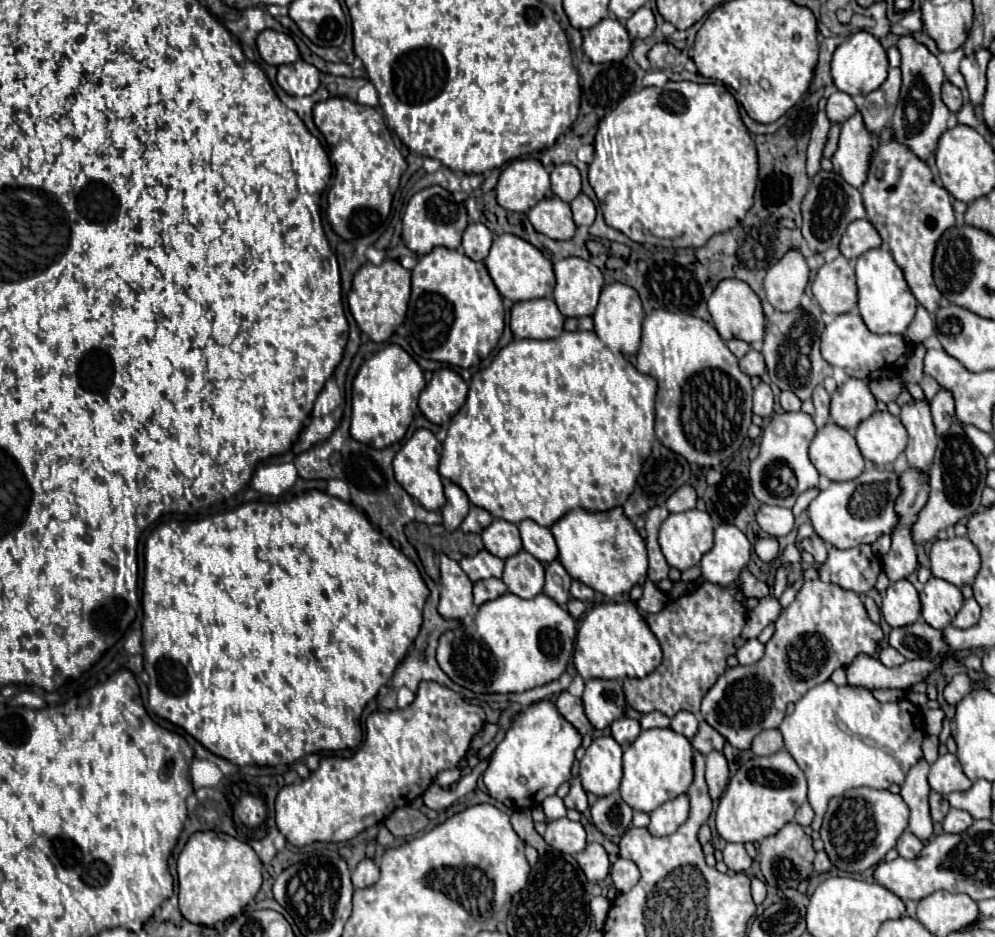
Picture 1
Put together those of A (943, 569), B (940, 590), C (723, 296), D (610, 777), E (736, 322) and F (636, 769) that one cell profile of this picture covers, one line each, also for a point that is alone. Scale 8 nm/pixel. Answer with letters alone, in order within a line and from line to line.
A
B
C E
D
F

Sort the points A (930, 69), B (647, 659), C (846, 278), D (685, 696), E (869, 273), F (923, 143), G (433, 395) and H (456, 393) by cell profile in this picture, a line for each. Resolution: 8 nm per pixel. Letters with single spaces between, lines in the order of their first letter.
A F
B
C
D
E
G H

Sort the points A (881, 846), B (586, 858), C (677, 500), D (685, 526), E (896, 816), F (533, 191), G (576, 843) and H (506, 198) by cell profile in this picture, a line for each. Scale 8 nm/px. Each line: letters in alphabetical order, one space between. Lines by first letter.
A E
B
C
D
F H
G

